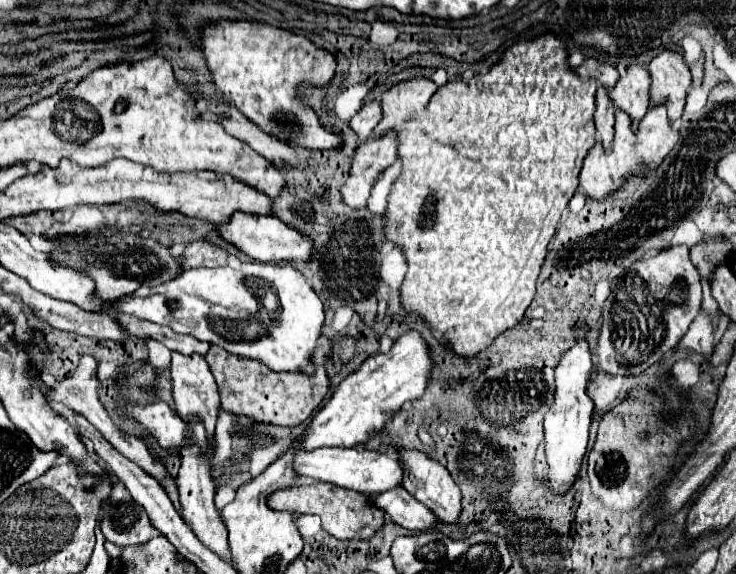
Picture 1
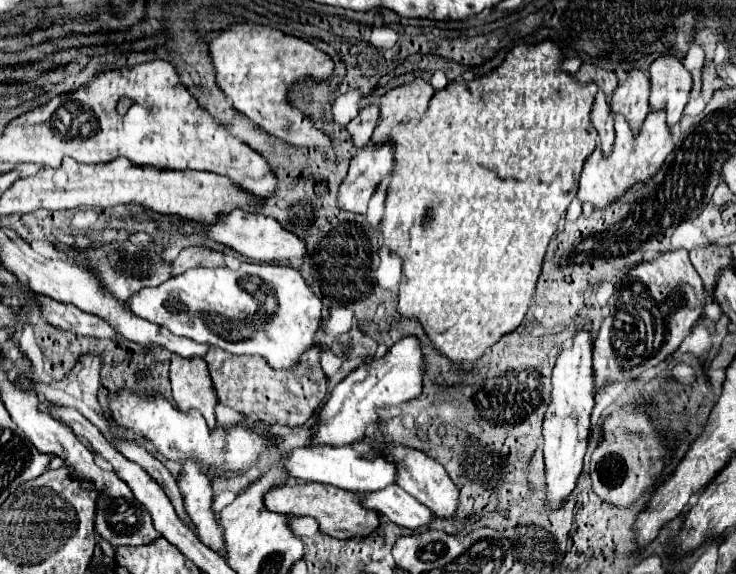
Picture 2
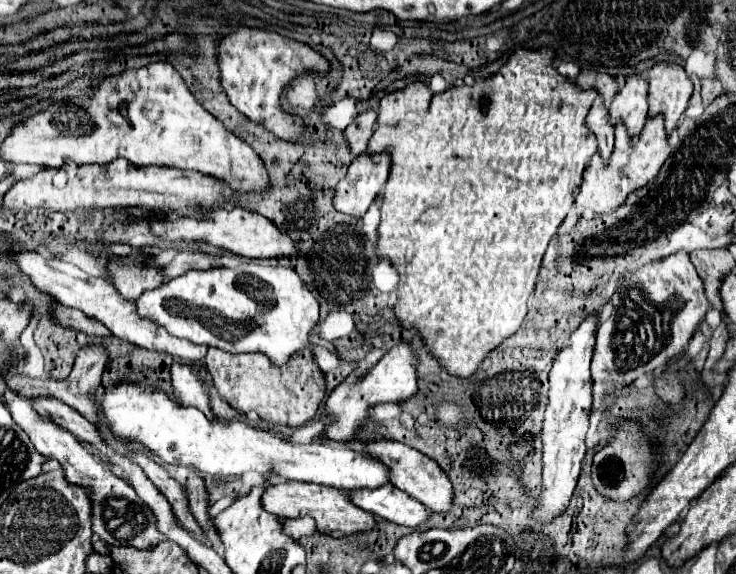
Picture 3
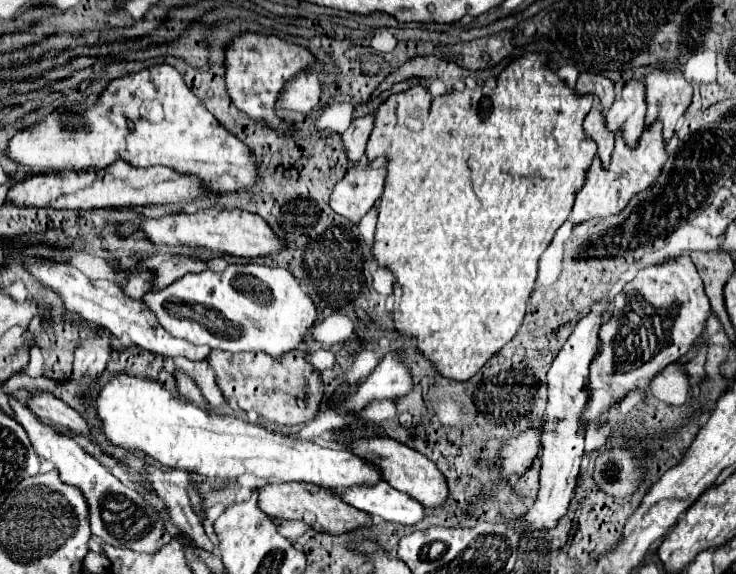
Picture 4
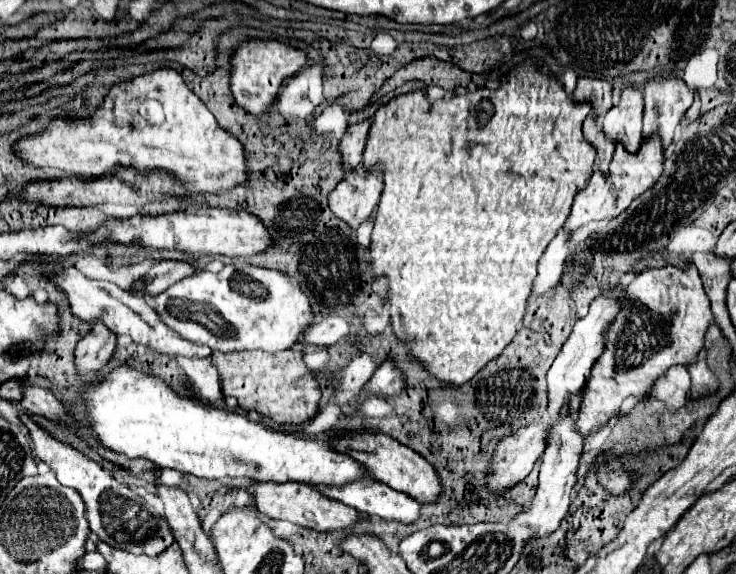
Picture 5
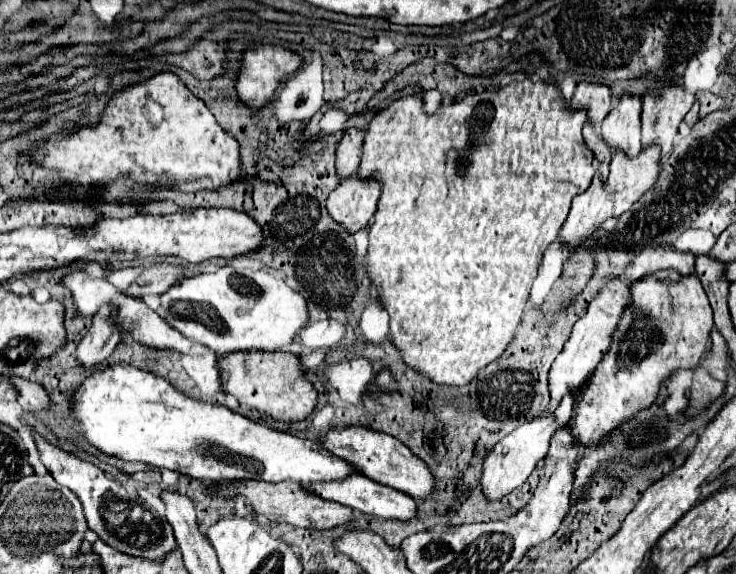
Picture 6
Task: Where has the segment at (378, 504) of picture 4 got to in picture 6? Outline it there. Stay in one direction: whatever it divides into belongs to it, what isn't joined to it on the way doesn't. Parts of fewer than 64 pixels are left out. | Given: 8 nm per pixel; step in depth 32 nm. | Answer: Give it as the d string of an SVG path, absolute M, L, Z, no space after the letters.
M350 476L344 482L322 482L322 484L310 484L308 486L312 492L316 492L318 496L326 498L326 500L334 500L338 504L350 506L352 510L360 510L364 514L370 516L378 516L378 518L386 518L386 520L402 520L408 522L412 518L418 516L418 506L416 502L406 496L404 492L398 492L394 488L388 488L384 484L378 484L374 480L368 480L366 476Z

